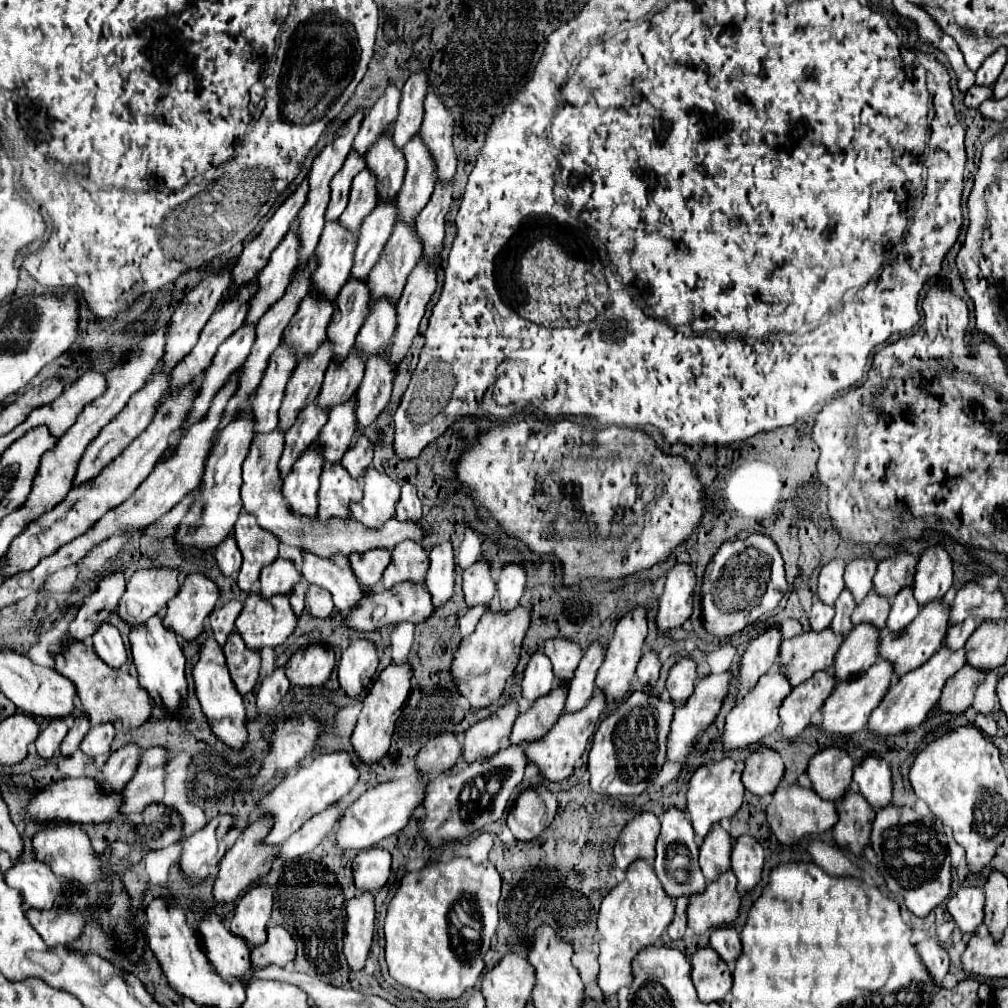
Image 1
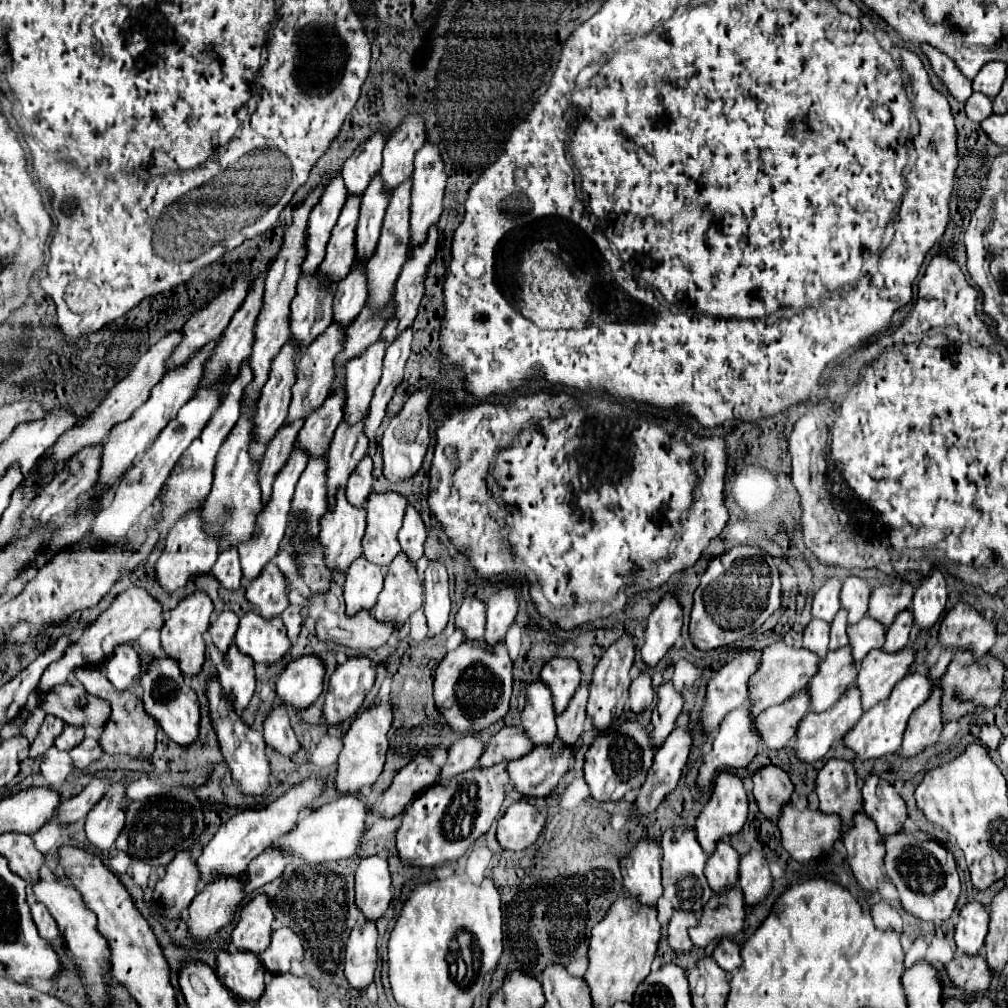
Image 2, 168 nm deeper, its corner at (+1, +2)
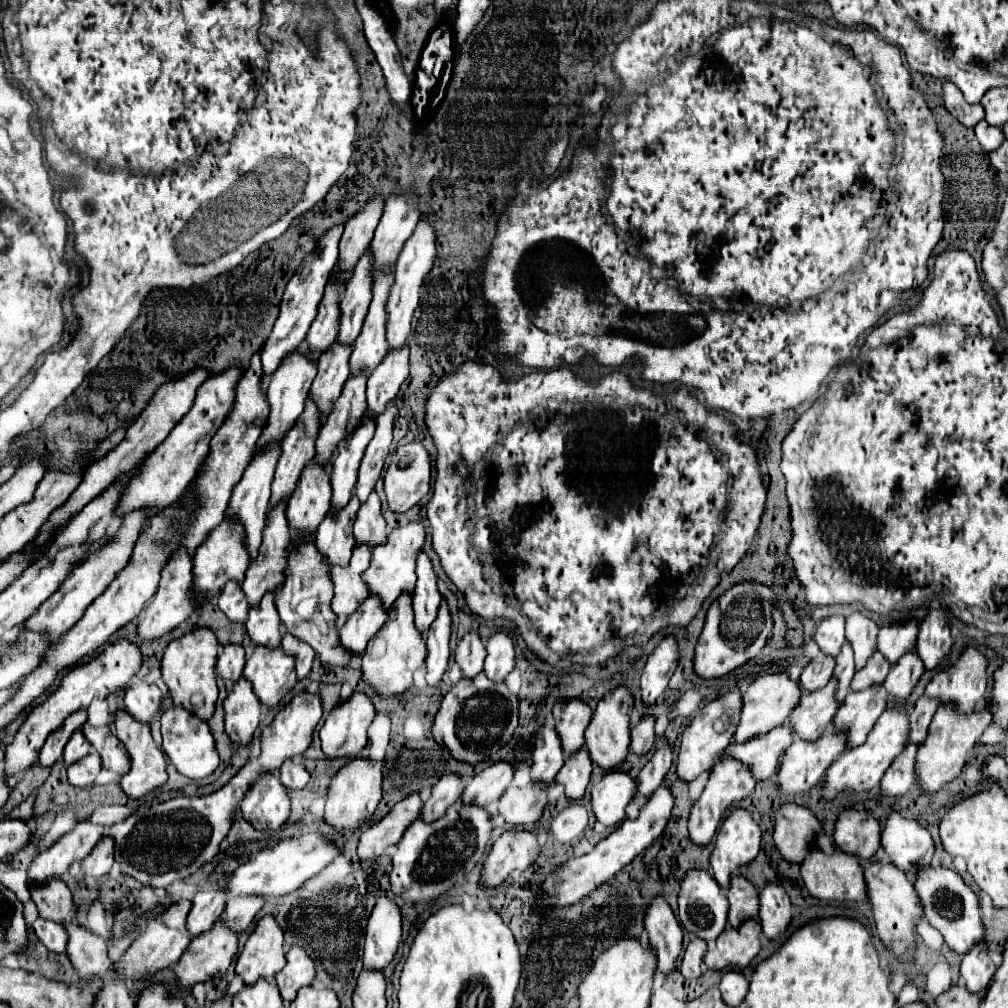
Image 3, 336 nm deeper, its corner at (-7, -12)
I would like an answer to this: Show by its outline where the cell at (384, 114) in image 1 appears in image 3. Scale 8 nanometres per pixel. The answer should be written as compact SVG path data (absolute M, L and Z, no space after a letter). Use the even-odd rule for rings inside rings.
M375 193L371 199L367 199L365 207L353 213L345 223L345 231L339 243L339 259L345 259L345 265L349 267L349 271L345 273L345 281L349 279L349 275L353 275L353 267L357 265L357 259L369 247L381 211L383 211L383 197Z

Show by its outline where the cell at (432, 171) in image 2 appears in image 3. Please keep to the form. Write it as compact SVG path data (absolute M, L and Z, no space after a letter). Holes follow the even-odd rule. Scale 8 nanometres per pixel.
M421 217L413 235L405 241L403 251L399 253L397 259L397 273L395 273L395 285L391 289L389 301L387 301L387 311L389 311L389 327L387 327L387 343L389 349L397 349L401 347L411 331L411 319L413 313L419 305L419 297L421 297L421 287L425 285L425 277L431 273L433 263L437 259L437 235L435 235L435 227L427 217Z

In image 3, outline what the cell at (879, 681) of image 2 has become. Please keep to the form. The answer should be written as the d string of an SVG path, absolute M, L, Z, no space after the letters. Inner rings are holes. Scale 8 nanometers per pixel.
M875 683L863 691L853 691L845 697L841 703L833 725L837 729L847 729L849 731L849 745L861 745L865 743L867 735L871 733L873 725L877 723L879 715L887 707L887 689L883 683Z

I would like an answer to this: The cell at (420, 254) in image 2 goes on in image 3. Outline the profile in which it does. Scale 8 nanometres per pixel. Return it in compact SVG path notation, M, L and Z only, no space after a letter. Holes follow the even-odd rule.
M409 345L389 351L375 367L367 381L367 411L371 417L385 411L389 399L399 393L401 383L409 377Z

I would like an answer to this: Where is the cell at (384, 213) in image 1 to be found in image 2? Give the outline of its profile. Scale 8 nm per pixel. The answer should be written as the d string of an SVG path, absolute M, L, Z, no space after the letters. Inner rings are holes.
M353 267L351 273L337 283L333 297L333 323L347 329L357 313L361 313L367 299L367 277L365 269Z

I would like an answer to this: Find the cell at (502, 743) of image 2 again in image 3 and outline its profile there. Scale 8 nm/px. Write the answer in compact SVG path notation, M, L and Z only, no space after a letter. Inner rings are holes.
M497 761L477 773L471 783L463 791L463 801L475 801L481 805L489 805L497 801L503 791L509 787L513 781L515 767L509 761Z

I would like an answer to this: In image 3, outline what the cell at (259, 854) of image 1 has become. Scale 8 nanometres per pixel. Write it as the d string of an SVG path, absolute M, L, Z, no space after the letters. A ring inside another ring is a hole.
M217 919L217 923L209 931L191 939L189 947L175 965L179 985L193 987L193 983L197 981L221 977L227 971L233 955L237 953L237 941L237 931Z

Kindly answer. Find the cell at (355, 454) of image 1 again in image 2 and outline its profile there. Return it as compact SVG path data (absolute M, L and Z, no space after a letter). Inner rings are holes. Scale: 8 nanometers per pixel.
M365 455L357 469L353 471L353 475L349 477L349 483L347 483L347 491L345 491L345 497L351 505L357 505L357 507L365 507L365 501L367 497L371 495L371 483L373 483L373 461L369 455Z

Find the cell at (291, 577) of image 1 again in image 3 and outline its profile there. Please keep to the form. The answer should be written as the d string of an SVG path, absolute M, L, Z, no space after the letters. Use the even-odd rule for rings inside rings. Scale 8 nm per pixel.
M271 593L261 599L259 607L251 607L245 627L255 645L267 645L267 647L281 645L281 619L277 615Z

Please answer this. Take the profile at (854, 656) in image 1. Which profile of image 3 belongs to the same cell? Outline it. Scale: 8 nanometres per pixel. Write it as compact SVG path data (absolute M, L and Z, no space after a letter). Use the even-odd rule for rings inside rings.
M831 677L825 687L801 697L801 703L793 715L789 715L789 723L801 739L815 741L833 723L833 715L841 707L841 701L835 697L835 689L837 679Z

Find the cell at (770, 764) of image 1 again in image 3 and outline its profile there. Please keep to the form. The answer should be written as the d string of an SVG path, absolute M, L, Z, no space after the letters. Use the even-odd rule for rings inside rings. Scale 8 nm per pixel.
M783 803L779 809L775 809L773 839L787 861L801 863L801 857L807 855L809 847L813 847L817 831L821 831L821 823L807 807Z

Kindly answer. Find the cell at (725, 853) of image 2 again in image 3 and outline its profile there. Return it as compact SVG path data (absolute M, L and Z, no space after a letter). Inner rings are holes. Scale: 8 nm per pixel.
M739 875L731 877L727 899L729 899L727 921L731 927L739 927L745 919L757 919L759 891L745 877Z

